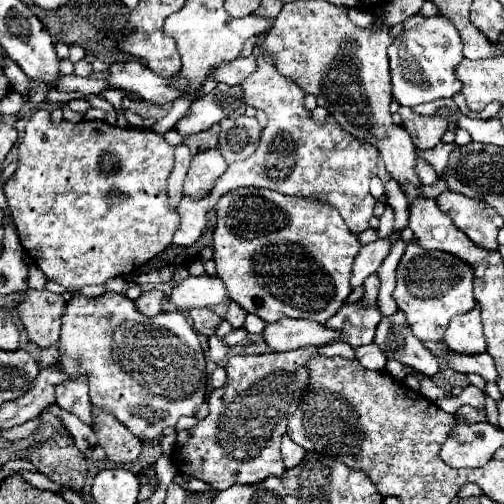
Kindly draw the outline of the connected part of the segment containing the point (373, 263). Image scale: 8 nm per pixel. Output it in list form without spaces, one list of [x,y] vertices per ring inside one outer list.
[[[388,235],[382,239],[376,239],[374,243],[368,243],[360,249],[360,253],[356,255],[354,267],[352,267],[352,287],[358,287],[364,283],[364,279],[370,273],[376,273],[378,267],[382,265],[382,261],[388,257],[392,245],[396,243],[398,237]]]

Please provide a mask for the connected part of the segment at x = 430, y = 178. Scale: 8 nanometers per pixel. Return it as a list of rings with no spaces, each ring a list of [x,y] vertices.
[[[416,159],[416,173],[418,173],[422,185],[430,185],[430,183],[434,183],[438,179],[438,175],[434,173],[432,165],[428,165],[426,159]]]

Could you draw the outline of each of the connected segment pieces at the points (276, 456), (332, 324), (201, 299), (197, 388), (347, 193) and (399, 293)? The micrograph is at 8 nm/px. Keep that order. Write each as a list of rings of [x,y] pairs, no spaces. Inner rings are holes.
[[[298,347],[294,351],[286,351],[286,353],[266,353],[266,355],[234,355],[228,359],[226,363],[226,371],[228,371],[228,381],[224,387],[220,389],[214,389],[210,393],[210,399],[208,399],[208,407],[210,407],[210,413],[206,419],[202,419],[198,425],[194,425],[192,429],[188,431],[180,431],[178,433],[178,441],[176,441],[176,449],[174,449],[174,465],[178,471],[188,471],[188,475],[196,477],[196,479],[202,479],[206,483],[210,483],[212,487],[216,489],[228,489],[230,485],[250,485],[250,483],[260,483],[264,481],[266,477],[270,475],[282,475],[284,473],[284,463],[282,463],[282,457],[280,457],[280,437],[286,433],[286,425],[288,425],[288,419],[294,415],[294,411],[298,409],[298,403],[300,403],[300,397],[302,393],[306,391],[308,387],[308,367],[306,367],[306,361],[310,357],[316,357],[320,355],[320,347]]]
[[[356,301],[356,303],[344,305],[344,309],[340,309],[340,313],[330,317],[330,321],[326,321],[326,327],[332,329],[332,331],[338,331],[338,337],[332,343],[344,341],[350,347],[358,347],[358,345],[366,345],[366,343],[374,341],[374,331],[378,327],[380,319],[382,319],[382,313],[380,313],[378,307],[372,307],[372,305],[366,307],[366,305],[362,305],[362,301]]]
[[[188,277],[180,281],[170,295],[170,303],[176,309],[194,309],[194,307],[210,307],[218,303],[226,303],[230,297],[218,277]]]
[[[84,293],[72,295],[62,313],[56,365],[70,379],[86,377],[92,405],[114,415],[140,441],[160,439],[164,429],[174,427],[182,415],[196,415],[206,399],[206,361],[198,333],[188,319],[180,311],[146,317],[122,293],[102,293],[98,297],[86,297]]]
[[[268,29],[258,33],[258,41],[252,51],[258,65],[256,71],[240,83],[244,101],[252,107],[260,107],[268,117],[268,125],[262,131],[260,139],[260,151],[256,149],[256,153],[248,159],[228,165],[228,169],[214,183],[208,195],[200,199],[188,195],[182,197],[178,205],[182,223],[174,233],[176,245],[194,245],[206,227],[208,211],[216,207],[222,195],[240,187],[264,187],[280,191],[284,195],[316,197],[320,201],[336,205],[346,225],[354,233],[362,233],[364,229],[368,229],[368,221],[374,217],[374,207],[378,201],[372,197],[368,185],[370,179],[376,177],[378,149],[344,131],[334,115],[328,115],[324,121],[314,121],[312,113],[304,107],[306,93],[276,69],[272,55],[264,55],[262,45],[266,41],[266,35]]]
[[[410,243],[396,269],[396,283],[394,299],[398,307],[404,309],[414,335],[424,343],[442,341],[448,321],[476,307],[476,297],[472,291],[474,269],[452,253],[426,251],[420,245]]]

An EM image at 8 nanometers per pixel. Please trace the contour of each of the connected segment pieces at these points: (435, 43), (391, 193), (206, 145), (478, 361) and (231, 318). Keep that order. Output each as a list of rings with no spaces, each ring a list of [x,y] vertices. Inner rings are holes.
[[[420,13],[406,17],[402,23],[400,35],[388,47],[390,57],[390,75],[392,75],[392,97],[400,105],[416,107],[442,97],[452,97],[462,89],[462,83],[456,79],[454,69],[462,61],[462,41],[444,15],[424,17]]]
[[[392,177],[386,181],[386,193],[390,197],[390,207],[396,211],[394,231],[400,233],[408,225],[408,201],[406,201],[402,189],[398,187],[398,183]]]
[[[214,125],[212,129],[206,129],[206,131],[202,131],[202,133],[188,135],[184,143],[190,147],[192,153],[198,153],[198,149],[210,149],[210,147],[216,147],[216,145],[218,145],[218,133],[220,133],[220,127]]]
[[[452,353],[446,359],[448,359],[448,365],[460,373],[478,373],[480,377],[484,377],[486,381],[492,381],[492,383],[496,383],[500,377],[490,353],[478,353],[472,357]]]
[[[230,301],[230,305],[228,305],[228,313],[226,313],[226,321],[236,329],[236,327],[244,325],[244,317],[246,317],[246,311],[244,311],[238,303]]]

